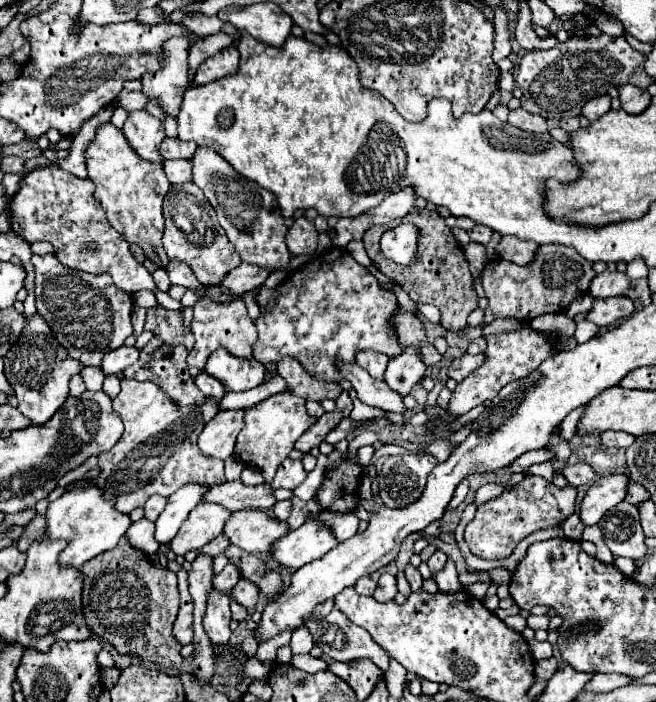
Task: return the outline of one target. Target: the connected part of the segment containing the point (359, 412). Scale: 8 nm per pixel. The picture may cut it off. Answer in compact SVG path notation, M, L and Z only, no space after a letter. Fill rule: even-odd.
M355 398L353 399L353 410L350 417L357 421L364 421L373 417L385 418L386 411L363 404L358 398Z

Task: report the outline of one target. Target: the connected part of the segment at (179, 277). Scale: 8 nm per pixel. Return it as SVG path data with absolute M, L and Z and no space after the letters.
M169 260L167 264L167 274L171 278L171 284L181 284L181 286L187 286L189 290L197 290L197 298L205 298L205 290L203 290L203 284L199 284L191 272L191 268L187 264L181 264L177 260Z

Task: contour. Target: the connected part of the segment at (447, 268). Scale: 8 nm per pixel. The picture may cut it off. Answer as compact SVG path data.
M439 214L433 216L407 216L403 222L411 222L419 228L421 236L417 242L417 258L411 266L395 266L393 260L387 260L379 248L379 240L385 232L385 226L371 226L363 244L365 250L379 272L383 272L389 280L397 282L415 302L435 304L441 312L441 326L449 332L463 332L467 326L467 316L477 308L477 292L473 290L473 278L469 274L469 264L463 256L461 246L453 238L451 230L445 226L445 220Z

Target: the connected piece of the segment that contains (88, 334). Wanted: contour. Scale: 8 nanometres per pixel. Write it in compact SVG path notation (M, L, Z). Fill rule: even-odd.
M53 254L31 258L35 266L35 306L49 322L59 344L71 358L85 366L101 366L101 356L123 346L125 338L133 334L131 310L133 300L129 292L121 292L111 276L93 276L65 268Z

